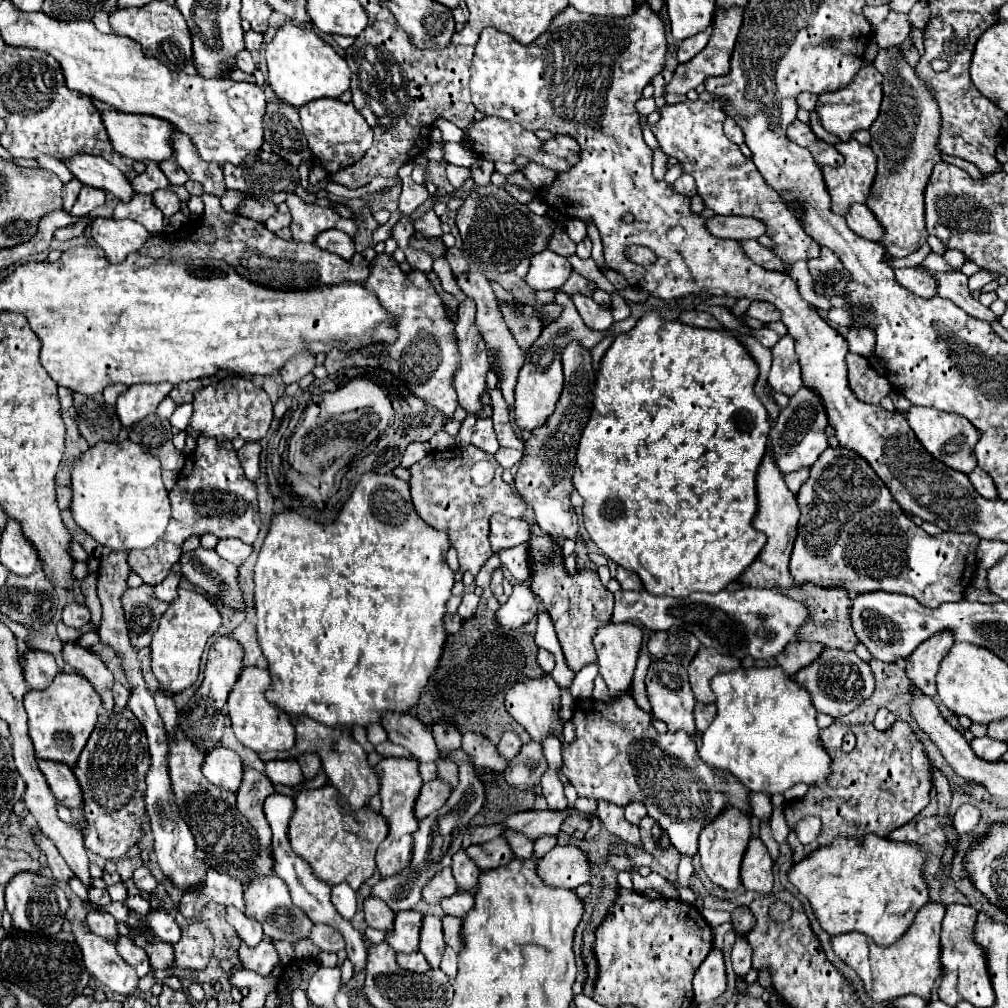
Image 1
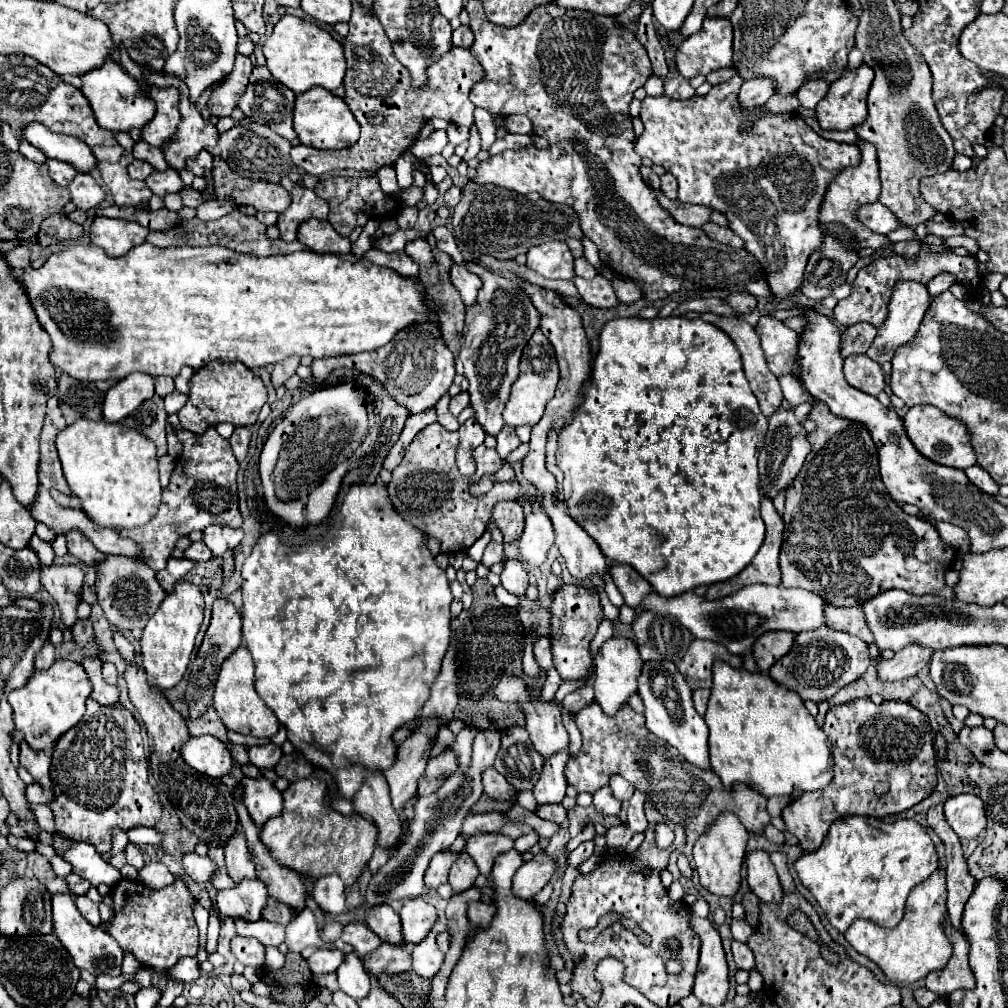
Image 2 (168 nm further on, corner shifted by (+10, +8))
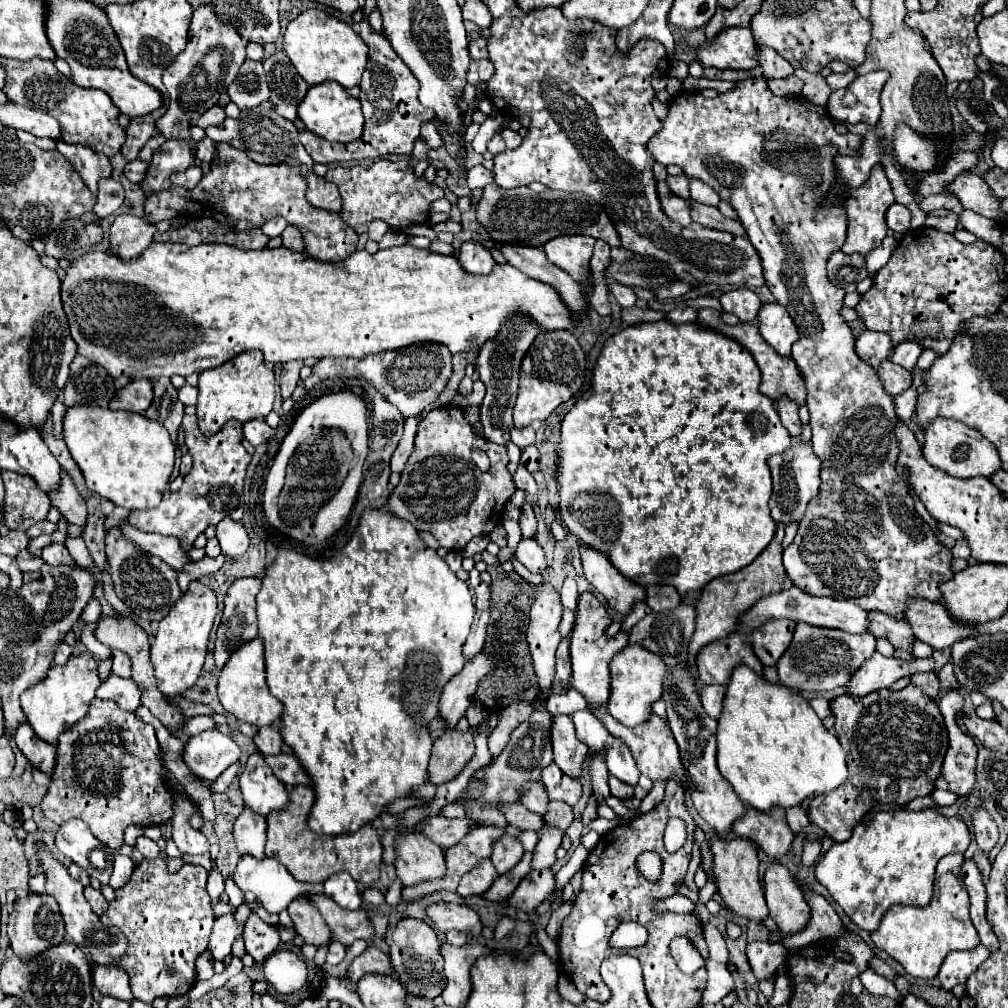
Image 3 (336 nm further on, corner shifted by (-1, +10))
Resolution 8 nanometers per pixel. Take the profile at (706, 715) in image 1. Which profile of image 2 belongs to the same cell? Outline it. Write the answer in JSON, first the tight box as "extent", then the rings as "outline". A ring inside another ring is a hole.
{"extent":[692,688,710,716],"outline":[[[700,688],[700,690],[694,690],[692,694],[692,700],[694,700],[694,708],[700,716],[704,716],[706,712],[706,704],[708,704],[708,698],[710,698],[710,690],[708,688]]]}

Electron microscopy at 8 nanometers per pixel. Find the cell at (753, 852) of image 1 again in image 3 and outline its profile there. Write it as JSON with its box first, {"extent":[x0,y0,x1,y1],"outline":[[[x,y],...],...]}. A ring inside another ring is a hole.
{"extent":[763,862,811,934],"outline":[[[773,862],[765,870],[763,882],[769,916],[777,922],[779,930],[785,934],[795,934],[803,930],[811,914],[807,902],[803,900],[803,892],[791,876],[789,868],[779,862]]]}

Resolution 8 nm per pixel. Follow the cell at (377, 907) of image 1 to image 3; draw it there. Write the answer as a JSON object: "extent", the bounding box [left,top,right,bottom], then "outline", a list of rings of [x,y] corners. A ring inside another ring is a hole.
{"extent":[385,916,443,998],"outline":[[[409,916],[401,918],[395,928],[387,926],[385,942],[389,946],[391,964],[393,964],[395,972],[399,974],[399,980],[403,982],[403,986],[407,988],[409,994],[435,998],[443,992],[443,978],[441,978],[443,960],[439,958],[441,942],[425,920],[417,920],[417,918],[409,918]]]}

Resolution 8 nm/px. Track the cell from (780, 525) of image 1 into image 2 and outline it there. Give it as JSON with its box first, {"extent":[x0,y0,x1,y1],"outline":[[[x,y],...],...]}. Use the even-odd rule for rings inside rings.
{"extent":[706,498,784,600],"outline":[[[762,498],[762,520],[766,524],[766,538],[754,560],[734,578],[712,584],[706,592],[708,600],[720,600],[724,596],[730,596],[732,592],[738,592],[740,588],[748,584],[770,584],[778,586],[780,584],[780,566],[778,566],[778,554],[780,554],[780,544],[782,544],[782,530],[784,522],[778,516],[772,500]]]}

